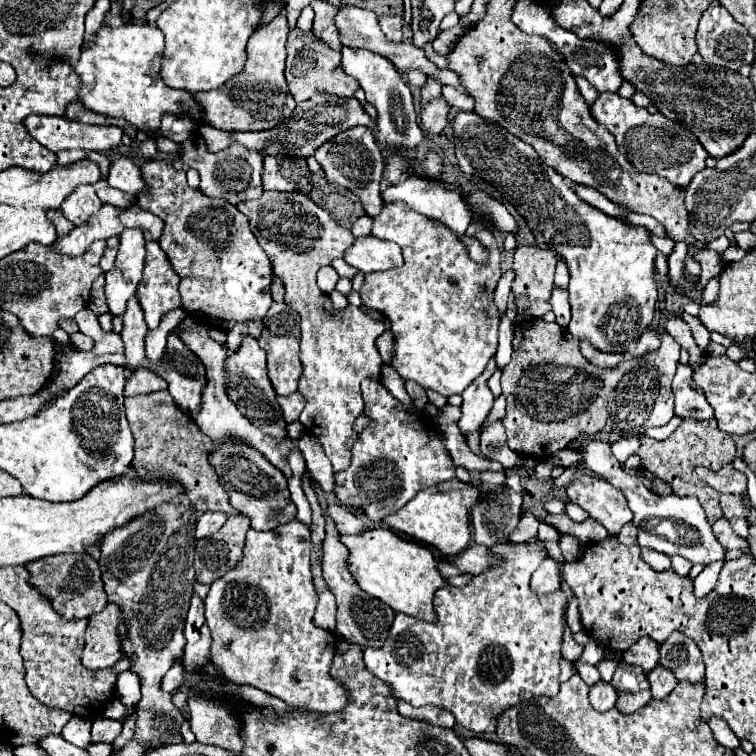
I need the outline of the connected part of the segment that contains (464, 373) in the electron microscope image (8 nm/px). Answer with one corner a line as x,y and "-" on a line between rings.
385,204
381,214
373,218
373,236
381,240
391,240
401,246
405,264
401,268
371,272
365,274
365,284
361,288
363,306
381,310
391,320
391,332
397,338
393,368
401,374
403,380
413,380
423,388
431,388
441,396
449,398
453,394
461,394
469,382
473,382
489,358
497,350
497,326
499,326
499,310
493,304
493,290
501,276
502,250
499,250
495,236
487,228
469,226
469,234
479,238
483,246
489,248
491,256
487,264
477,264
469,258
465,244
443,224
427,220
425,216
409,210
405,204

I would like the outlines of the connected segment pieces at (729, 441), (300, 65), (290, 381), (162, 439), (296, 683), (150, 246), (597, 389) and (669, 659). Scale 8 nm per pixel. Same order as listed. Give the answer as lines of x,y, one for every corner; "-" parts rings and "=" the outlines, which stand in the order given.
685,418
681,426
667,440
653,440
649,436
643,436
641,448
637,450
637,454
641,456
641,466
653,472
655,476
663,478
665,482
669,482
677,496
697,496
703,510
707,512
709,524
713,524
717,518
723,516
721,506
719,506
719,492
715,492
707,482
693,476
693,468
697,464
711,468
711,470
719,470
735,458
735,442
729,434
719,430
715,418
711,420
=
293,28
287,38
287,66
285,66
285,78
289,84
289,92
293,94
295,102
309,100
315,92
323,94
335,94
339,98
351,98
355,90
359,88
357,78
349,76
341,68
341,54
333,52
333,48
325,48
313,32
305,32
301,28
=
273,302
265,320
265,328
259,338
261,348
267,352
267,368
269,378
279,396
289,396
297,390
297,380
301,376
301,360
299,360
299,316
293,308
289,308
287,302
=
167,390
163,392
151,392
151,394
139,394
125,400
125,412
127,420
135,438
135,458
133,466
137,476
161,476
161,478
173,478
181,482
187,488
189,500
197,508
197,512
205,510
217,510
225,512
229,516
239,514
229,504
229,494
219,484
219,476
209,462
209,456
213,452
213,442
209,436
197,428
195,420
189,418
181,408
177,408
173,396
169,396
=
299,520
277,526
269,532
247,532
243,558
237,568
211,584
205,598
205,620
211,628
213,646
211,662
223,672
223,678
233,684
251,684
273,696
281,696
285,702
297,708
309,708
313,712
341,712
349,702
349,690
345,684
331,676
331,664
335,656
337,636
329,630
315,626
313,614
317,606
317,592
311,578
311,532
=
147,242
147,258
145,258
145,272
143,280
137,286
137,298
145,312
145,322
149,328
157,328
161,318
181,308
179,298
179,276
169,266
169,258
161,250
159,242
=
533,318
533,322
523,324
521,328
515,330
513,334
513,356
511,362
503,368
501,376
501,386
503,394
507,398
507,414
503,418
505,432
507,432
507,444
513,452
517,454
529,454
537,456
537,460
549,460
557,450
567,448
569,442
573,442
581,432
587,434
597,434
605,428
607,422
607,398
611,390
617,388
621,382
621,376
637,368
638,358
623,360
619,366
611,370
597,368
581,356
579,342
569,336
569,330
551,322
547,324
545,320
=
673,632
663,644
661,644
661,662
663,668
671,670
679,682
703,682
705,680
705,664
701,658
701,652
697,644
679,634

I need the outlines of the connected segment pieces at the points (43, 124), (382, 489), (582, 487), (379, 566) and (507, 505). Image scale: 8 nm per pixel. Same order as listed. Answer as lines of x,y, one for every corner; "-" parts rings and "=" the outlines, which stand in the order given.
27,116
25,128
39,144
49,148
51,152
61,152
61,150
71,150
71,148
107,152
121,144
121,134
123,134
123,130
117,126
93,126
93,124
67,120
65,116
=
365,380
361,384
361,390
363,390
363,400
365,400
365,414
371,418
371,424
361,432
359,440
353,446
351,466
345,472
335,474
335,494
341,500
341,504
345,504
349,508
361,508
371,522
381,524
381,520
387,514
401,510
411,498
415,498
415,494
419,490
441,484
445,480
453,480
455,464
453,464
441,436
437,434
437,430
423,424
421,420
409,418
407,412
403,410
403,404
397,398
393,398
381,382
=
583,474
569,484
567,496
571,502
587,510
589,516
599,520
613,536
633,520
633,512
629,512
623,492
603,478
=
373,528
353,536
341,536
341,542
349,548
349,570
369,596
383,600
395,612
425,622
437,622
437,614
433,612
433,592
443,588
447,580
439,574
437,560
427,546
405,540
389,528
=
511,488
489,490
471,510
473,538
477,544
493,548
507,544
509,534
521,520
521,494

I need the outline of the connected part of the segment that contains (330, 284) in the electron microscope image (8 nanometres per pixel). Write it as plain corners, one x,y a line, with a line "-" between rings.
323,266
319,272
317,272
317,284
319,288
325,292
325,294
331,294
335,290
335,284
339,280
339,274
335,272
333,266

